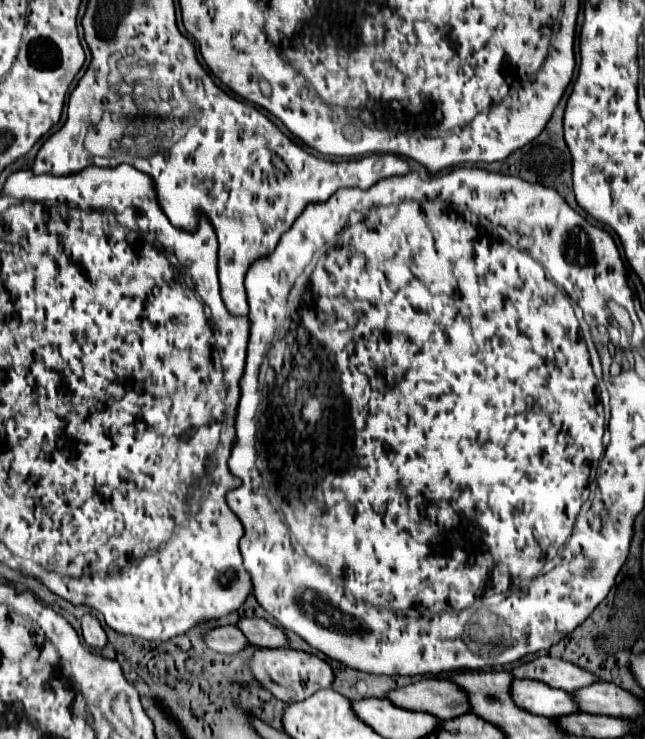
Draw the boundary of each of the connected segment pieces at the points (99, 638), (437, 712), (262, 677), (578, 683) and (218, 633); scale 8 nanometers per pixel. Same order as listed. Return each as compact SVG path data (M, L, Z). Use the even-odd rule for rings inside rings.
M85 614L81 618L81 628L83 628L83 638L91 648L103 648L107 644L105 630L101 628L99 620L93 614Z
M443 678L419 680L405 688L389 690L385 698L393 706L399 706L403 710L427 712L439 720L449 720L469 710L467 696L459 688L455 688L455 684Z
M255 648L249 658L249 670L261 688L269 690L277 700L287 704L299 702L317 690L329 688L333 682L333 670L325 660L295 648Z
M551 656L535 658L527 664L513 668L513 678L539 680L551 688L561 688L567 692L575 692L591 682L597 682L597 678L587 674L587 670L579 670L579 666Z
M213 626L205 630L203 644L213 652L235 654L247 644L247 640L237 626Z

